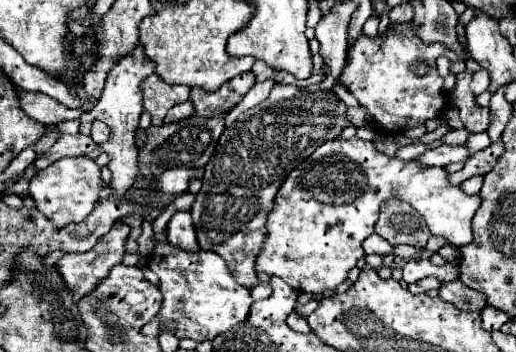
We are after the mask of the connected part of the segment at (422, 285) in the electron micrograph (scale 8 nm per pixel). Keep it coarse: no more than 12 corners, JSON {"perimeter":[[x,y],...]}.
{"perimeter":[[422,278],[410,284],[412,294],[440,288],[438,278]]}

